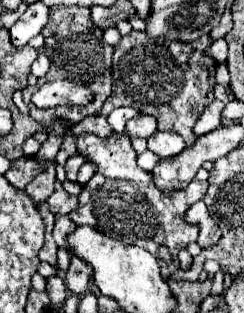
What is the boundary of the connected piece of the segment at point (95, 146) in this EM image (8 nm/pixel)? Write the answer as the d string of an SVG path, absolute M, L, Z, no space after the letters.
M82 134L78 138L78 150L90 162L98 164L98 172L78 194L78 208L72 210L68 218L76 226L92 226L110 238L142 246L148 252L158 252L160 246L166 246L174 256L170 270L178 270L176 254L198 238L198 226L186 224L184 214L194 202L204 198L208 182L192 180L186 190L172 194L172 198L164 196L160 190L156 190L152 174L138 168L136 152L126 134L114 134L108 140L94 134Z

